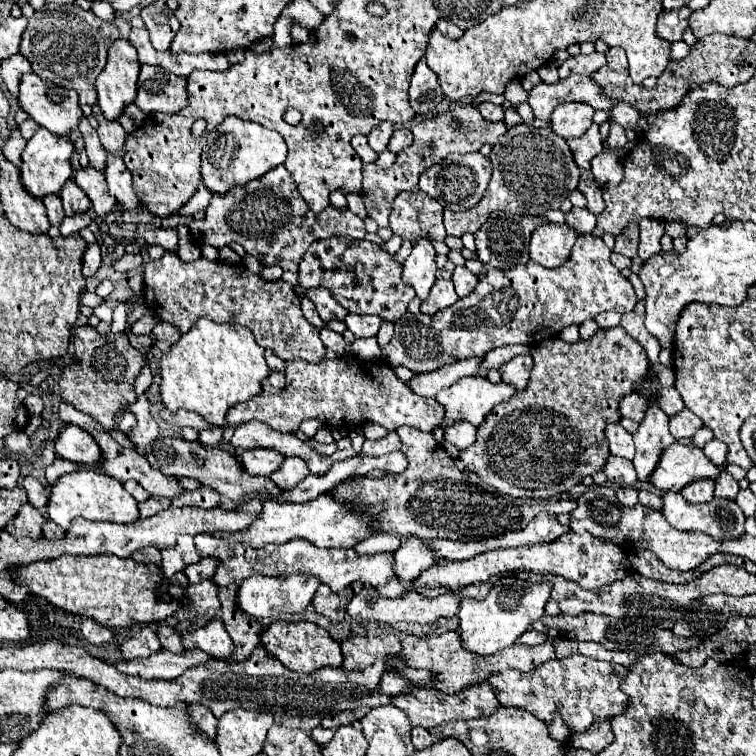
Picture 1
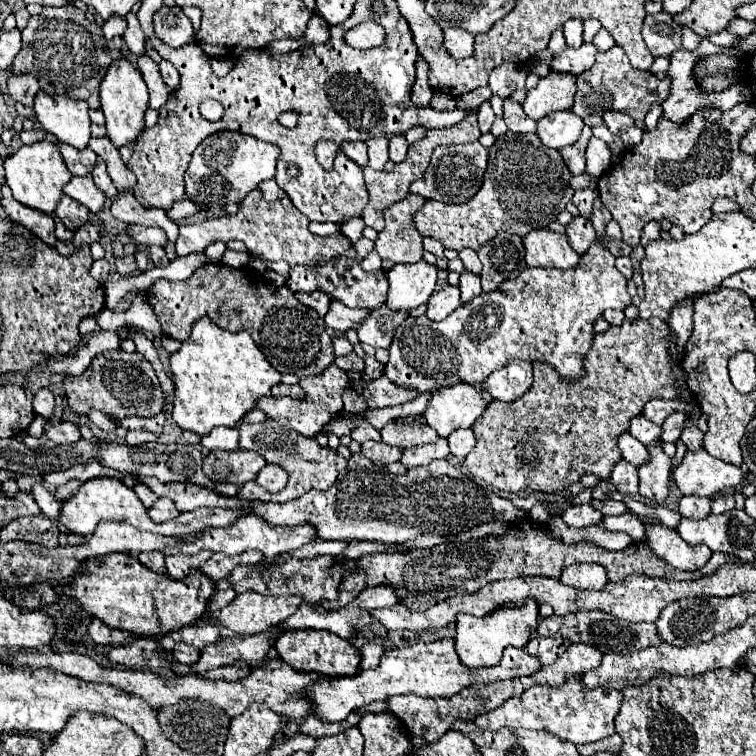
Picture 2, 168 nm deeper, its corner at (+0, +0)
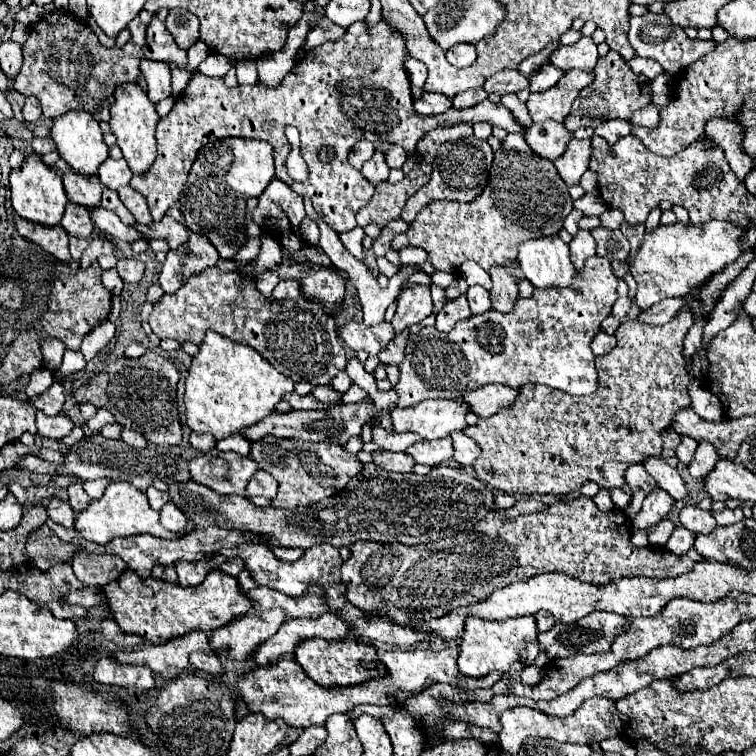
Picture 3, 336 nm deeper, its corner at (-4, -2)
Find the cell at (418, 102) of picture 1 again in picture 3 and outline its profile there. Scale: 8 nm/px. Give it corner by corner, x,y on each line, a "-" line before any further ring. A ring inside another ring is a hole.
405,60
405,72
409,74
409,82
411,82
411,96
417,100
423,94
423,84
427,80
427,66
419,64
419,60

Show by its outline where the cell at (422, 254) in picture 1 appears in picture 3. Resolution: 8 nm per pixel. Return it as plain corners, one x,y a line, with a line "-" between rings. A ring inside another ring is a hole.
411,286
403,290
397,298
397,310
391,320
393,330
399,334
405,328
411,328
413,324
419,324
425,320
433,310
433,300
431,300
431,290
429,286

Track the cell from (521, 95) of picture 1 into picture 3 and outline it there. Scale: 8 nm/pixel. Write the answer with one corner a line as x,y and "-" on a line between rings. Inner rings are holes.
501,70
497,74
493,74
491,78
487,78
485,82
485,90
487,92
495,92
499,96
509,94
509,92
519,92
523,88
529,86
529,78
519,74
517,70

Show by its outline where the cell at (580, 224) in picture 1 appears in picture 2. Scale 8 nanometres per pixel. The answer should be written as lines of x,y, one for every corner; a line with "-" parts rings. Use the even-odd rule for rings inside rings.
575,216
569,224
567,224
567,236
569,236
569,242
571,246
583,254
591,242
595,240
595,228
591,224
589,218
583,218
583,216

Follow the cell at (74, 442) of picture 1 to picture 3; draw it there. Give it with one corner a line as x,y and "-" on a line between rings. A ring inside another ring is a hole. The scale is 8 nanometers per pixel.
37,410
37,428
39,428
39,436
51,438
51,440
61,440
63,436
67,436
73,430
73,422
65,414
47,416

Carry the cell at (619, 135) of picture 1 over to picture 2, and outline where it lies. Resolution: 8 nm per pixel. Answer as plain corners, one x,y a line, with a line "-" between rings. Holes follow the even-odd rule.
591,138
589,150
591,150
591,154
587,154
587,174
599,178
611,164
611,148
607,142
603,142
599,138

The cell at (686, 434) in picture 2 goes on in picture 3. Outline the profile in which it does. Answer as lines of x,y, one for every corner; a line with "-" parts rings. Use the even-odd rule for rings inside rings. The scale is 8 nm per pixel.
699,444
695,456
689,464
689,474
697,480
705,480
717,462
719,462
719,456
717,456
715,448
711,448
711,444

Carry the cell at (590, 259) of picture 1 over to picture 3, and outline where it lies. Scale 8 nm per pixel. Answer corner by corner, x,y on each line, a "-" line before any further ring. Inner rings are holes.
591,256
585,268
575,274
573,284
569,288
535,288
535,294
527,300
519,298
515,302
515,312
509,312
507,316
495,310
487,314
477,314
469,320
459,322
449,334
443,334
437,328
423,328
419,334
409,336
407,354
403,366
399,366
401,380
393,388
399,394
397,406
415,406
427,398
459,400
465,392
481,388
485,384
505,384
515,390
523,388
525,384
543,384
571,396
593,394
597,388
597,370
595,356
589,344
599,332
601,322
611,314
615,300
617,280
611,272
611,262
599,256

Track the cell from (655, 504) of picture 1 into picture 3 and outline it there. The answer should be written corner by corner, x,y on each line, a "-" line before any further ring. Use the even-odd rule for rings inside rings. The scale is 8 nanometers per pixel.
681,526
675,528
675,532
671,534
669,542
667,542
667,548
675,554
685,554
689,548
693,548
693,542
695,542
695,534
693,532
687,532
683,530

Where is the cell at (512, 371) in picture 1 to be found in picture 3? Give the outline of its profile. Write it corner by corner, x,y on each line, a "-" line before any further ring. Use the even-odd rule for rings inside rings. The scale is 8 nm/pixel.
489,384
477,388
475,392
467,392
467,396
463,396
463,402
469,406
469,412
477,414
479,418
489,418
501,408
511,406
515,396
517,392
511,392
511,388
503,388
503,384

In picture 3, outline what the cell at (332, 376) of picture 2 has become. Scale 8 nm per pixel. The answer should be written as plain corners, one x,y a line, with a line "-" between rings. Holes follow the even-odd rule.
329,386
313,388
313,394
315,394
317,400
321,400
321,402
325,402
325,404
329,404
329,402
339,402
339,400
341,400
341,396
339,396
335,390
331,390

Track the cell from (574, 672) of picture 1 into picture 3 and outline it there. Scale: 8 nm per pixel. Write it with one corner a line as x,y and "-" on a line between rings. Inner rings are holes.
603,696
585,700
571,716
563,716
563,718
543,716
543,712
535,712
533,708
523,708
523,706
511,708
511,710
503,712
501,724
503,724
503,730
499,734
499,748
509,754
517,754
523,740
531,738
531,736
533,738
551,738
557,742
571,742
571,744
595,744
605,738
615,738
623,732
623,724
615,712
615,702
607,700

